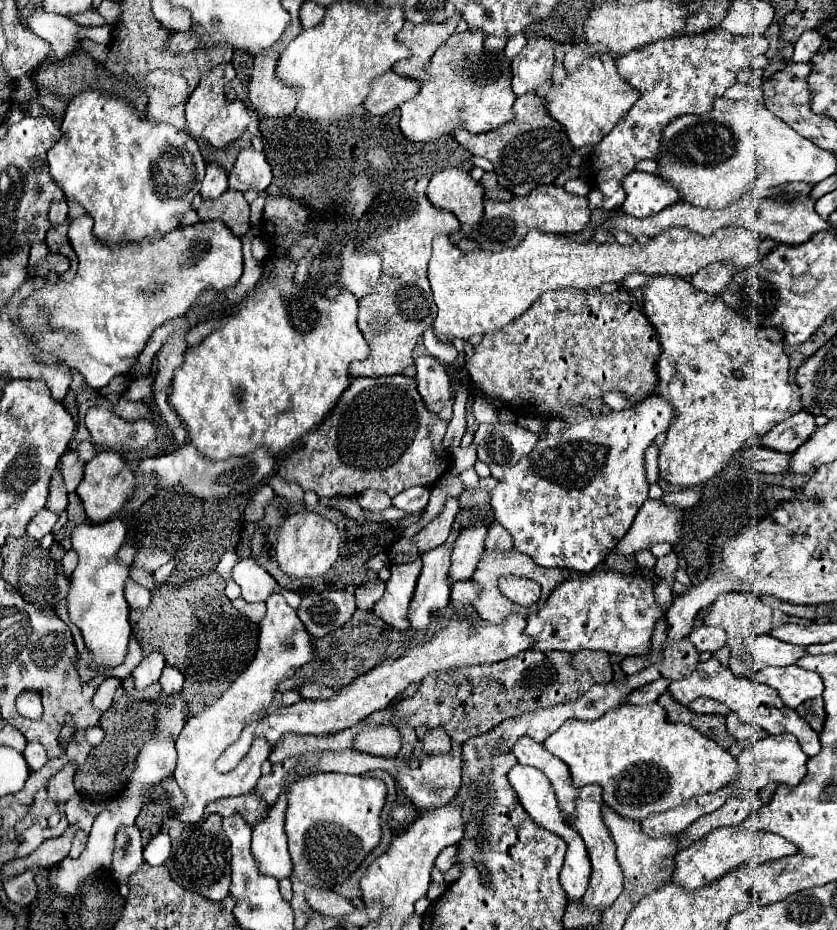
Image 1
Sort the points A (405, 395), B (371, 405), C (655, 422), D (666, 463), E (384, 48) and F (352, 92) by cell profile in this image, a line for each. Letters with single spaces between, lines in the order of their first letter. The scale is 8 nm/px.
A B
C
D
E F

